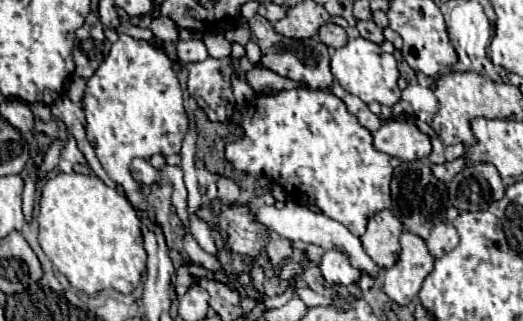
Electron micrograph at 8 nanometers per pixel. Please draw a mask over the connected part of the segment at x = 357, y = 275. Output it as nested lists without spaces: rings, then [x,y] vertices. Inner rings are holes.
[[[325,251],[319,269],[329,287],[349,287],[361,279],[361,271],[341,251]]]

